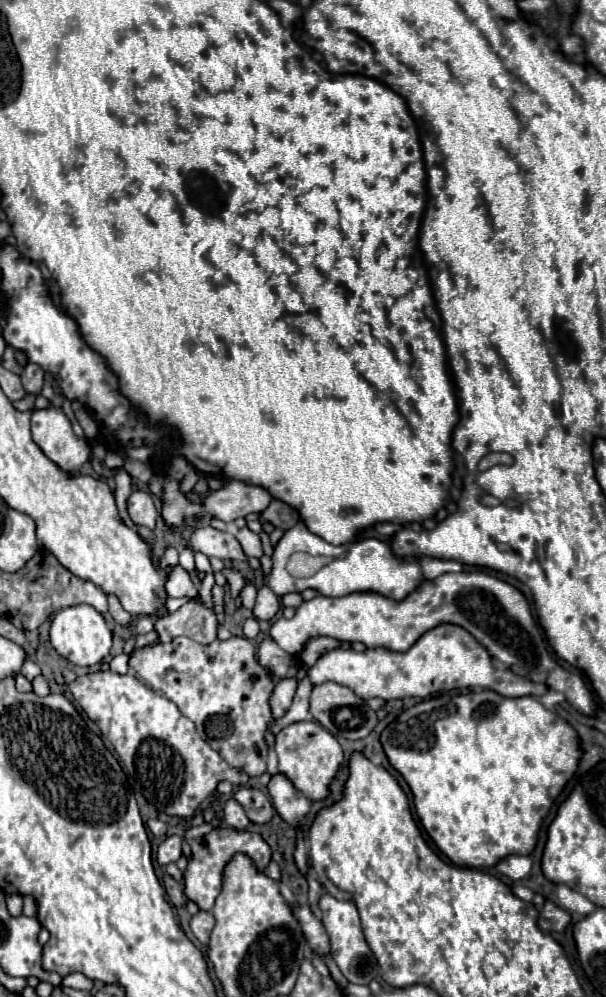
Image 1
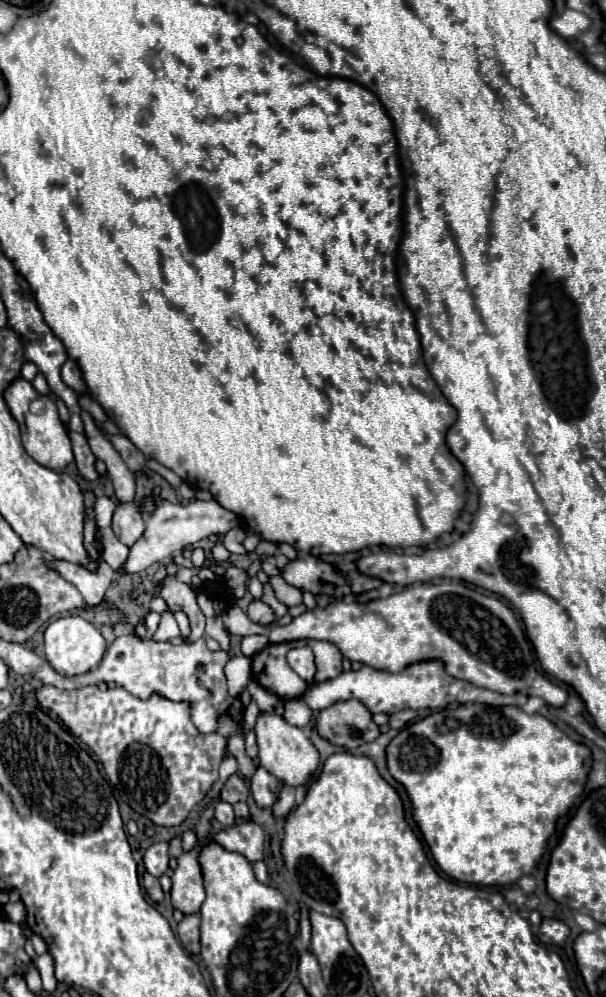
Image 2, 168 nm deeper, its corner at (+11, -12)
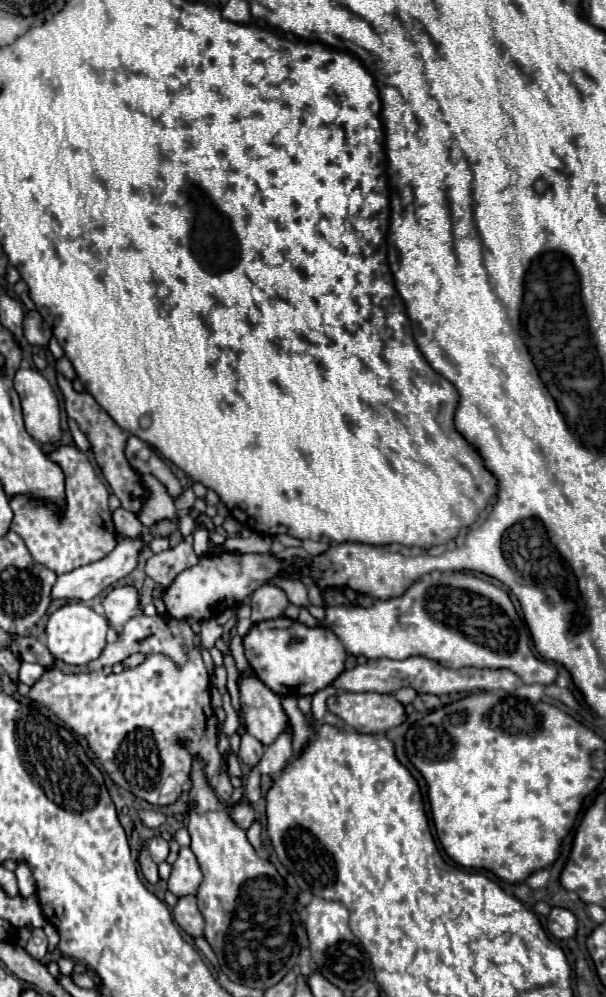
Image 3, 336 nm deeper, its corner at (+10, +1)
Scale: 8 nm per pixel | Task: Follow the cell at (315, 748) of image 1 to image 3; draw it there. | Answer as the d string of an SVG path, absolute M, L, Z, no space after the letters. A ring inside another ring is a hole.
M240 676L238 686L248 734L252 734L264 746L270 746L280 734L292 732L292 724L280 704L278 694L270 692L270 688L266 688L258 678Z

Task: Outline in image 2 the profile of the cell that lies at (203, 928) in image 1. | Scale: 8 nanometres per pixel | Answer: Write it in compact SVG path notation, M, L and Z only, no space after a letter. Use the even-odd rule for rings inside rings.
M197 913L183 917L183 921L177 927L177 937L189 953L193 955L199 953L199 915Z

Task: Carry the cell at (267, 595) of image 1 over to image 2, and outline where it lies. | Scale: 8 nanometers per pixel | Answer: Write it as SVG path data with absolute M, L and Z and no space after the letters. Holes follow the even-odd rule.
M251 601L249 609L247 609L247 615L249 615L251 621L255 621L259 625L273 625L277 621L273 609L263 601Z

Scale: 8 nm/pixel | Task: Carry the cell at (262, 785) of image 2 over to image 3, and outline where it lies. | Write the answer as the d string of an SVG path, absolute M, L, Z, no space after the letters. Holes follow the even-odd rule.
M244 734L244 736L242 736L242 744L240 744L240 754L238 754L238 758L240 758L242 762L246 762L248 766L256 766L256 764L260 762L262 754L264 754L264 746L262 746L258 740L254 740L254 736Z

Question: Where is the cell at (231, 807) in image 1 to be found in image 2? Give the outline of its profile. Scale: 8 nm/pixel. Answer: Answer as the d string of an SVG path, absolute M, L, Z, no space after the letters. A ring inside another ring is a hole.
M219 801L217 807L215 807L215 819L223 825L223 827L229 827L235 823L235 815L233 815L233 805L227 803L227 801Z

